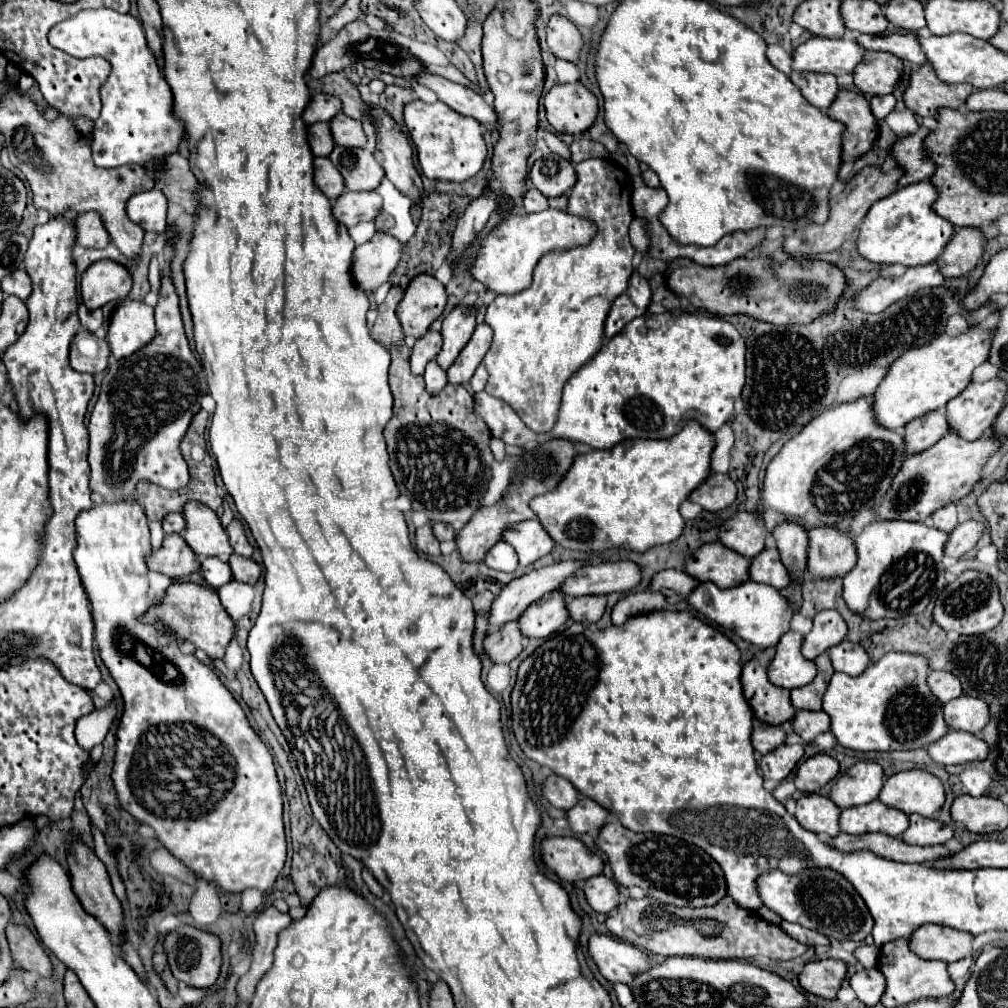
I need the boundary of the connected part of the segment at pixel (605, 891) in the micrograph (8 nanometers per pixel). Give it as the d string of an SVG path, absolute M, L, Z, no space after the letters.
M598 875L598 877L592 877L592 879L586 881L584 897L596 913L606 913L608 915L618 905L616 883L612 879L606 879L604 875Z

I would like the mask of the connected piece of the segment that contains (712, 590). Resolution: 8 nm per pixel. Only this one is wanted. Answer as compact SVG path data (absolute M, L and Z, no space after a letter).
M706 581L706 583L700 583L688 595L688 603L692 609L702 613L706 619L722 625L724 629L734 631L740 639L744 639L752 645L758 645L762 649L778 643L778 639L790 629L790 619L794 615L786 597L778 589L756 583L756 581L746 581L738 587L724 589L724 591L718 589L714 583Z

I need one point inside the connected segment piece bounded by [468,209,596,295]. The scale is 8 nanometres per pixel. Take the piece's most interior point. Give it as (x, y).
(506, 257)

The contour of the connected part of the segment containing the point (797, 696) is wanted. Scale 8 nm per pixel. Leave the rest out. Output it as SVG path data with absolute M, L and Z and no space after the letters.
M826 653L818 655L814 659L814 663L818 667L818 675L814 677L814 681L800 687L800 689L790 691L792 705L796 709L808 709L808 711L822 709L822 697L824 697L824 691L826 691L826 687L830 683L830 677L834 675L834 669L832 669L832 663L830 663Z

